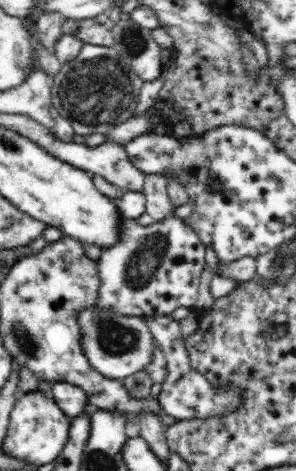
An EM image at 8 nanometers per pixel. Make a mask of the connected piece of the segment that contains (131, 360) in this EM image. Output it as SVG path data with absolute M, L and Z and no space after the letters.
M94 304L89 308L75 311L81 331L81 346L89 364L104 377L123 380L125 377L145 371L156 345L147 323L138 316L128 316L98 308Z

